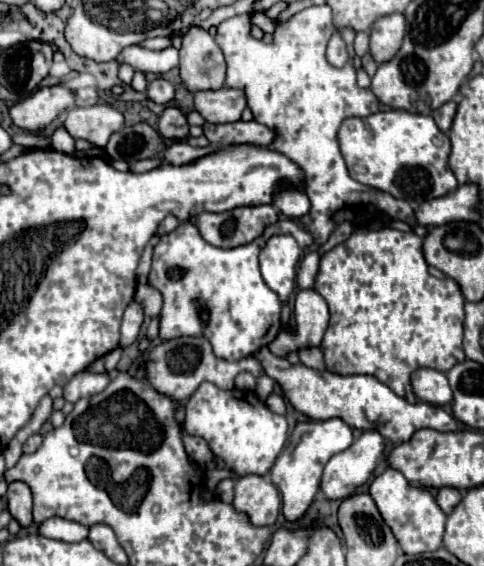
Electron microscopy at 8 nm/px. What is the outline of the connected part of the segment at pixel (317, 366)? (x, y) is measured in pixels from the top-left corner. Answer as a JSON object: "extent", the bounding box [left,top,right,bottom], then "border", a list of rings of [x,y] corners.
{"extent":[298,348,326,370],"border":[[[306,348],[306,350],[300,350],[298,356],[300,356],[300,362],[302,362],[304,366],[308,366],[308,368],[314,368],[314,370],[324,370],[324,368],[326,368],[320,348]]]}

